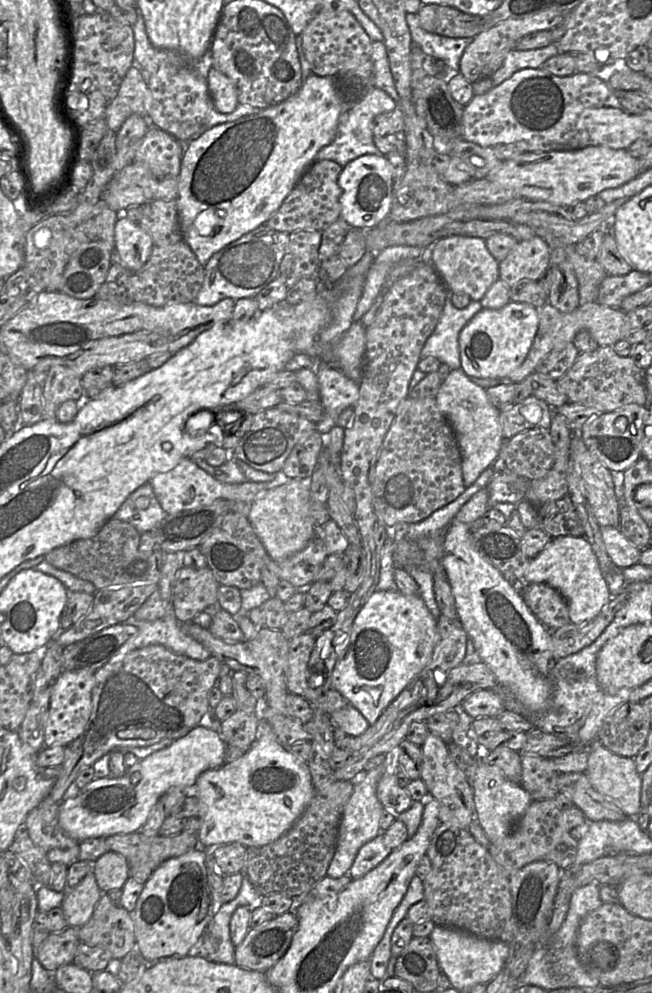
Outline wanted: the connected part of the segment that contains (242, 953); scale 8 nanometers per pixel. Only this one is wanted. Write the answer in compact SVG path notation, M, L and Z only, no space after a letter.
M288 911L251 928L242 943L235 947L235 964L267 972L287 952L298 927L298 916L294 911Z

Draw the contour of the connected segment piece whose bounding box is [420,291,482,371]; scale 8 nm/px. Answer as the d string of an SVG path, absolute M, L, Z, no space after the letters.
M448 291L437 326L425 342L420 356L434 356L441 363L447 364L452 371L461 368L459 334L482 309L482 305L480 301L471 300L467 307L458 309L453 305L451 297L452 293Z

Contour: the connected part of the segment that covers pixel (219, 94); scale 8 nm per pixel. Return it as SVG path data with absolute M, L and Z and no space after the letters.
M212 67L209 71L208 89L217 111L228 114L233 112L238 104L238 92L234 82L225 74Z

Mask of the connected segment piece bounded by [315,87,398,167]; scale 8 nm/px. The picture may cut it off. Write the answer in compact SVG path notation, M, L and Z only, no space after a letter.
M373 87L363 97L351 102L351 108L340 117L333 141L317 153L315 161L332 160L345 167L349 162L365 154L382 155L374 143L373 120L381 113L392 113L398 107L398 103L377 87Z

